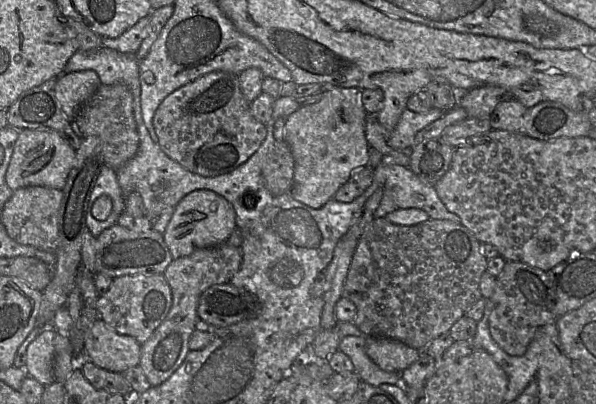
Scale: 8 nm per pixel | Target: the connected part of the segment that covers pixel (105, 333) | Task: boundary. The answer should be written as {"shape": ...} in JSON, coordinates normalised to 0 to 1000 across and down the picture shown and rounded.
{"shape":[[[166,787],[141,824],[141,874],[164,908],[208,923],[232,906],[238,854],[215,829],[198,824],[186,804]]]}

